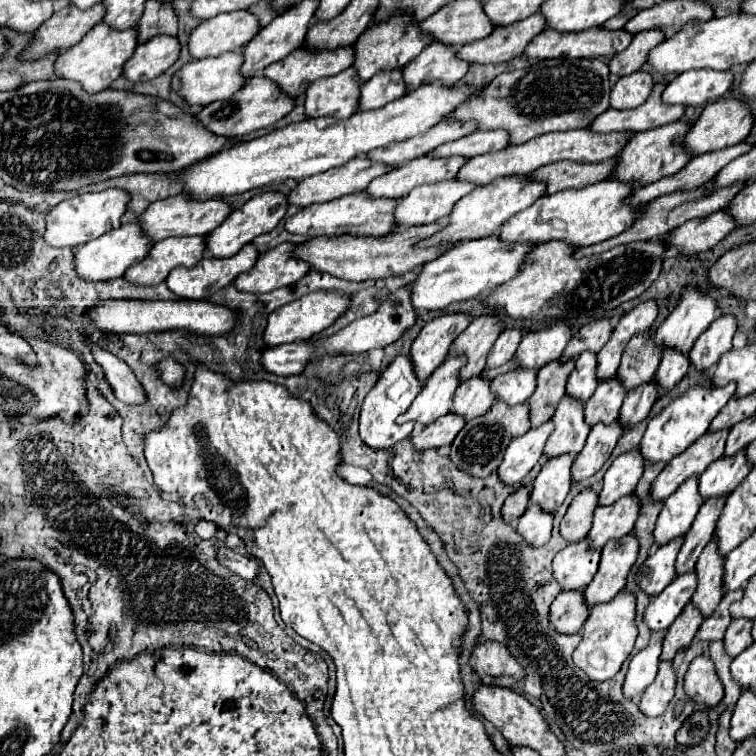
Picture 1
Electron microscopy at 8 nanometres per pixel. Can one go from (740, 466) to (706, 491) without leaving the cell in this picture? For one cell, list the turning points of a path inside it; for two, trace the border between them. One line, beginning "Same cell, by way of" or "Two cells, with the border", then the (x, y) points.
Same cell, by way of (724, 482)

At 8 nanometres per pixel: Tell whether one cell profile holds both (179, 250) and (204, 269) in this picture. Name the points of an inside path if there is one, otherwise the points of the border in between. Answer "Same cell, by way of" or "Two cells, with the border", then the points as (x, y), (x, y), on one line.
Two cells, with the border (165, 281), (177, 266), (193, 267), (207, 255)

